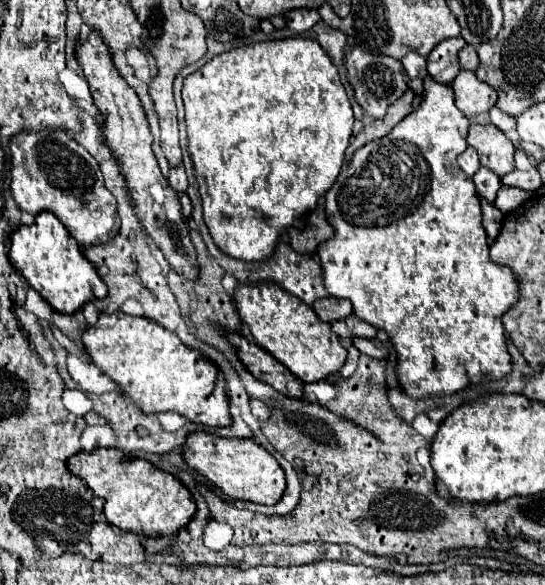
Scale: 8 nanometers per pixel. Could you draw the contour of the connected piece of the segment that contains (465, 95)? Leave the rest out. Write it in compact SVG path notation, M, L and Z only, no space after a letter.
M461 70L451 84L455 92L457 108L469 118L481 112L489 112L497 102L497 92L491 90L489 84L481 82L475 72Z

